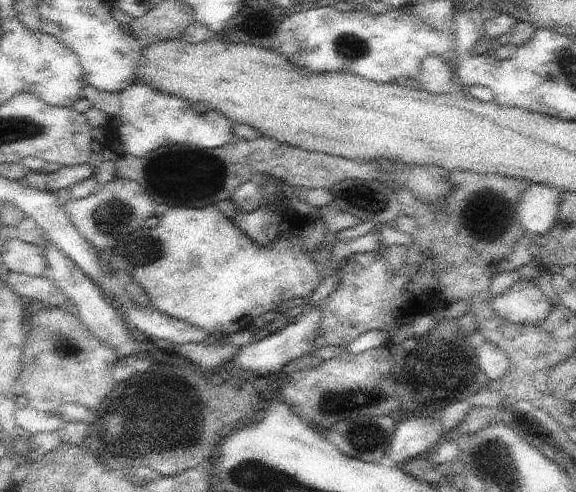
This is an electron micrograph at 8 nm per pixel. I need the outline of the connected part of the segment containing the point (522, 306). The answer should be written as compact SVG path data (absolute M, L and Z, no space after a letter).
M529 280L517 281L505 293L493 298L491 304L501 318L519 324L543 324L552 309L539 283Z

